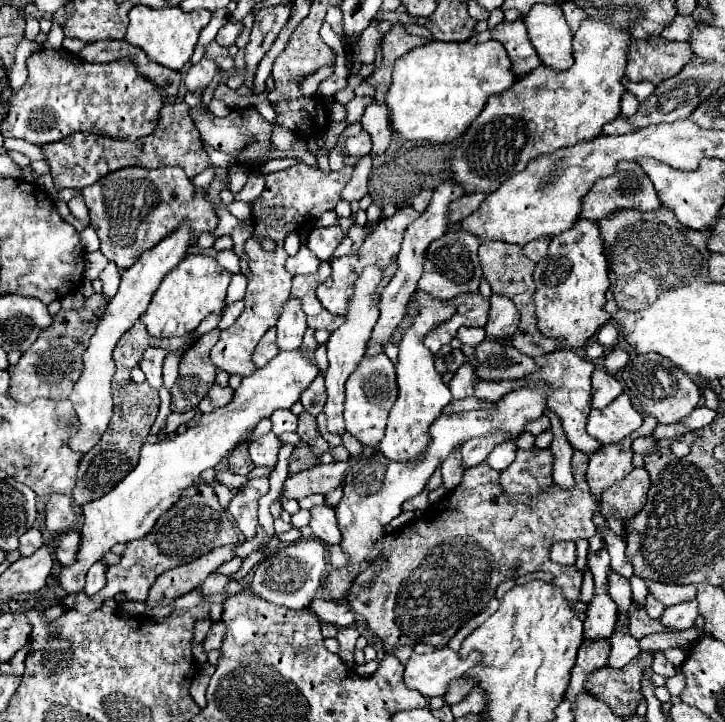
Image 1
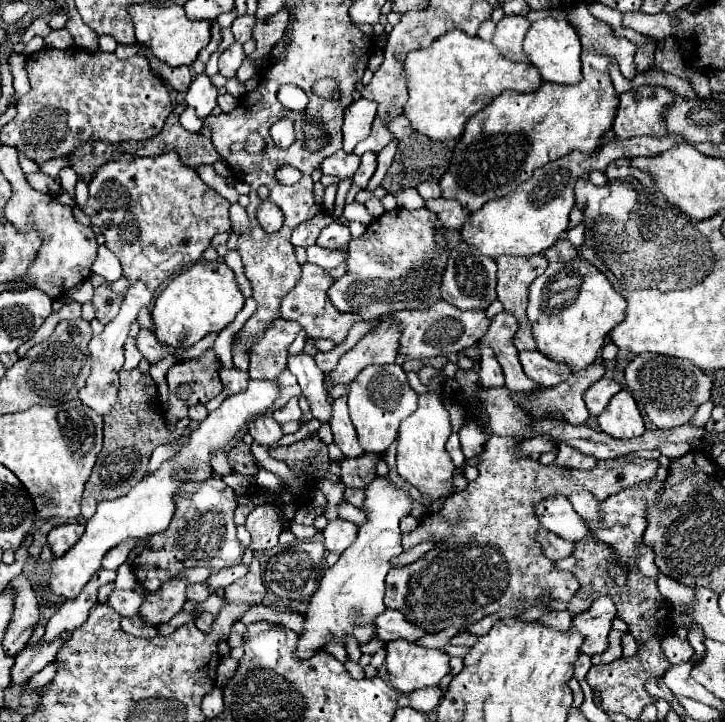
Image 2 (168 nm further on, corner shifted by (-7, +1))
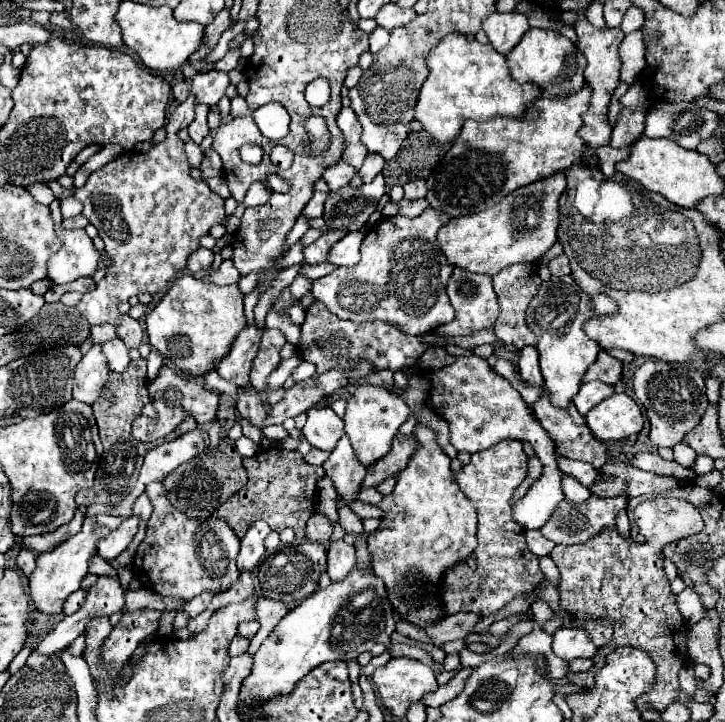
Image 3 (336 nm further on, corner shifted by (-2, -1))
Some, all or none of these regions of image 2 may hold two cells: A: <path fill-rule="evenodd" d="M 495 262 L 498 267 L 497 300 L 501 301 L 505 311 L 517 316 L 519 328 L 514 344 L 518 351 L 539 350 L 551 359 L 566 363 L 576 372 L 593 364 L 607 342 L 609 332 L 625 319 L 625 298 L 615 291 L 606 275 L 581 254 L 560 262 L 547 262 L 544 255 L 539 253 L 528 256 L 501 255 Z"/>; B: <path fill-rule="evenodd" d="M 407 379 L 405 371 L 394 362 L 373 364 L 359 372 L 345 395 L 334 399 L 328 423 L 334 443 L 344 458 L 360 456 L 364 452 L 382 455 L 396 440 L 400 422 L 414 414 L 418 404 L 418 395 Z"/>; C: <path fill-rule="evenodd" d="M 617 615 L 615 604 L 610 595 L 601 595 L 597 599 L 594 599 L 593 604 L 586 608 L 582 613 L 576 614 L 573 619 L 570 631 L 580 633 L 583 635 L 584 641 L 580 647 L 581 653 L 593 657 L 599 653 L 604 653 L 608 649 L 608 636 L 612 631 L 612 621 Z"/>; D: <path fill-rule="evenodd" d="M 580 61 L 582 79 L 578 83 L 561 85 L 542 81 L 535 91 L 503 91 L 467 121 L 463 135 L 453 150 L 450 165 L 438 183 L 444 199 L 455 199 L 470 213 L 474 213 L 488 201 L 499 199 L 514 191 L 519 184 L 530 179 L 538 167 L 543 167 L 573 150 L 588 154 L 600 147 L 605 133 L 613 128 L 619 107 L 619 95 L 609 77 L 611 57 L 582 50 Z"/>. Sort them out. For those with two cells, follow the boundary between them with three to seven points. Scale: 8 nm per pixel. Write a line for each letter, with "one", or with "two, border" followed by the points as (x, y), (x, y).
A: two, border (548, 262), (527, 290), (525, 313), (531, 325), (536, 349)
B: two, border (348, 392), (347, 409), (349, 418), (355, 429), (358, 443), (364, 451)
C: one
D: one

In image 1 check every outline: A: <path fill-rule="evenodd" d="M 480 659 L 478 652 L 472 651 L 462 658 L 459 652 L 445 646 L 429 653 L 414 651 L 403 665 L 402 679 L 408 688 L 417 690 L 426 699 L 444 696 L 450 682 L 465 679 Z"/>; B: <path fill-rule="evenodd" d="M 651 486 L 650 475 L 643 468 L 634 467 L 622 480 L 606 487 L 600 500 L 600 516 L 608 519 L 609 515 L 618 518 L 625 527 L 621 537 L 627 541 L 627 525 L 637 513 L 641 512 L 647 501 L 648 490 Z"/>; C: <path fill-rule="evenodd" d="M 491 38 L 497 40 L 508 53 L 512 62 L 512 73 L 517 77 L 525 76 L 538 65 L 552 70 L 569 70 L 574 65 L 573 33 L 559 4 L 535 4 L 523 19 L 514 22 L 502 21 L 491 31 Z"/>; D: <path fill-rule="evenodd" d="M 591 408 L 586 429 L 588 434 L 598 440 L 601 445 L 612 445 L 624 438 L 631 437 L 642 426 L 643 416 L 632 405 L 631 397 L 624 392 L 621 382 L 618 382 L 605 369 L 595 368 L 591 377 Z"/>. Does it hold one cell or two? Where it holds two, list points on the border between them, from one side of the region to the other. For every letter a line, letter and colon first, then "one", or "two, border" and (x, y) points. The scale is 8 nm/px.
A: one
B: one
C: two, border (523, 19), (528, 40), (539, 57), (541, 64)
D: two, border (624, 392), (620, 393), (603, 407), (593, 409)

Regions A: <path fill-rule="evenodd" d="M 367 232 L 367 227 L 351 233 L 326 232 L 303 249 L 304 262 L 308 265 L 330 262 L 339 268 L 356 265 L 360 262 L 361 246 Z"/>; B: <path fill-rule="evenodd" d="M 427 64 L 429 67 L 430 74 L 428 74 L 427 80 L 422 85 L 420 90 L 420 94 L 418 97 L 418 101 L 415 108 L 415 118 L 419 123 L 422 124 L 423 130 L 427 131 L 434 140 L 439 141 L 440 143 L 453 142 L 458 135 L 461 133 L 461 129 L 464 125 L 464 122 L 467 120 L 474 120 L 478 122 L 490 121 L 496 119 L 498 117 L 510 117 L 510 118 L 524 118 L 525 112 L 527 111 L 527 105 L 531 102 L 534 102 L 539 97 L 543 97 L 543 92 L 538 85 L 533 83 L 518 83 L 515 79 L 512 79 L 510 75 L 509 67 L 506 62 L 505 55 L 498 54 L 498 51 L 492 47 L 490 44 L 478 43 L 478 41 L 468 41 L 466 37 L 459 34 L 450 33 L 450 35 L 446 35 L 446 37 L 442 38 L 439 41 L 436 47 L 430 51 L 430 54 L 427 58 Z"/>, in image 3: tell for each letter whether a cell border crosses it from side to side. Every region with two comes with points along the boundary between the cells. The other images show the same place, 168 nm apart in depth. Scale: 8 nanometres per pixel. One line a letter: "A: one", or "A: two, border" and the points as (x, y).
A: two, border (347, 234), (329, 250), (327, 261)
B: one

